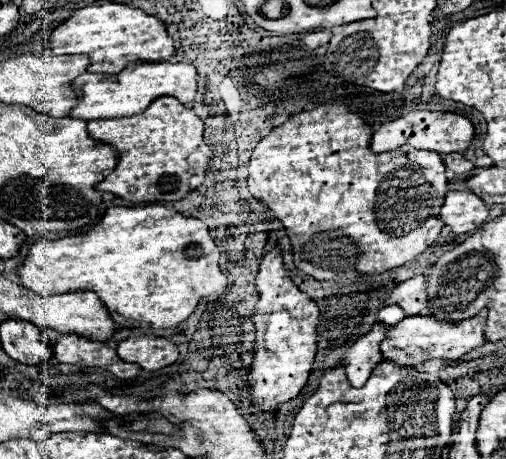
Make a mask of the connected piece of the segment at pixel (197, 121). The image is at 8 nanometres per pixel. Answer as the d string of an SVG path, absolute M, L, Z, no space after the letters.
M170 96L158 98L140 116L88 122L88 134L92 138L112 144L118 150L116 168L96 188L132 204L182 200L204 182L212 158L212 150L206 146L202 132L202 118Z

